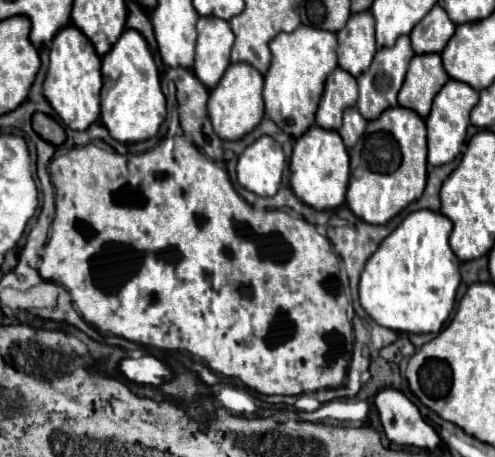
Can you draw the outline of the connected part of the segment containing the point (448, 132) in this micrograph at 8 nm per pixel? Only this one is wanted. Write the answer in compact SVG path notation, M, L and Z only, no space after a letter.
M450 79L444 89L436 95L436 101L432 103L432 111L426 119L428 125L428 163L430 165L444 165L450 163L462 149L466 129L470 123L470 111L478 101L478 91L470 85L464 85L462 81Z

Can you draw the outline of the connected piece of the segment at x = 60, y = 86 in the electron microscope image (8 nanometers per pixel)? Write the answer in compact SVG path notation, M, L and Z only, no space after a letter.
M68 25L56 33L50 49L50 65L44 79L44 95L60 115L60 119L76 131L88 129L100 117L100 89L102 89L102 73L100 73L100 57L92 49L92 43L80 29Z

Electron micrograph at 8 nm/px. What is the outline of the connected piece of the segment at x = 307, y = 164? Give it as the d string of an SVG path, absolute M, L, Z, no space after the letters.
M312 125L304 137L294 141L294 151L290 157L290 187L294 195L314 209L338 209L344 205L344 195L348 187L348 151L340 141L338 131L320 129Z

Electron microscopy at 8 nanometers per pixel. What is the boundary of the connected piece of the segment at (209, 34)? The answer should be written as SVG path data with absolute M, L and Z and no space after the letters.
M200 17L198 19L198 43L194 73L196 77L212 89L216 81L224 75L224 69L230 65L230 49L234 43L234 33L228 21L218 17Z

